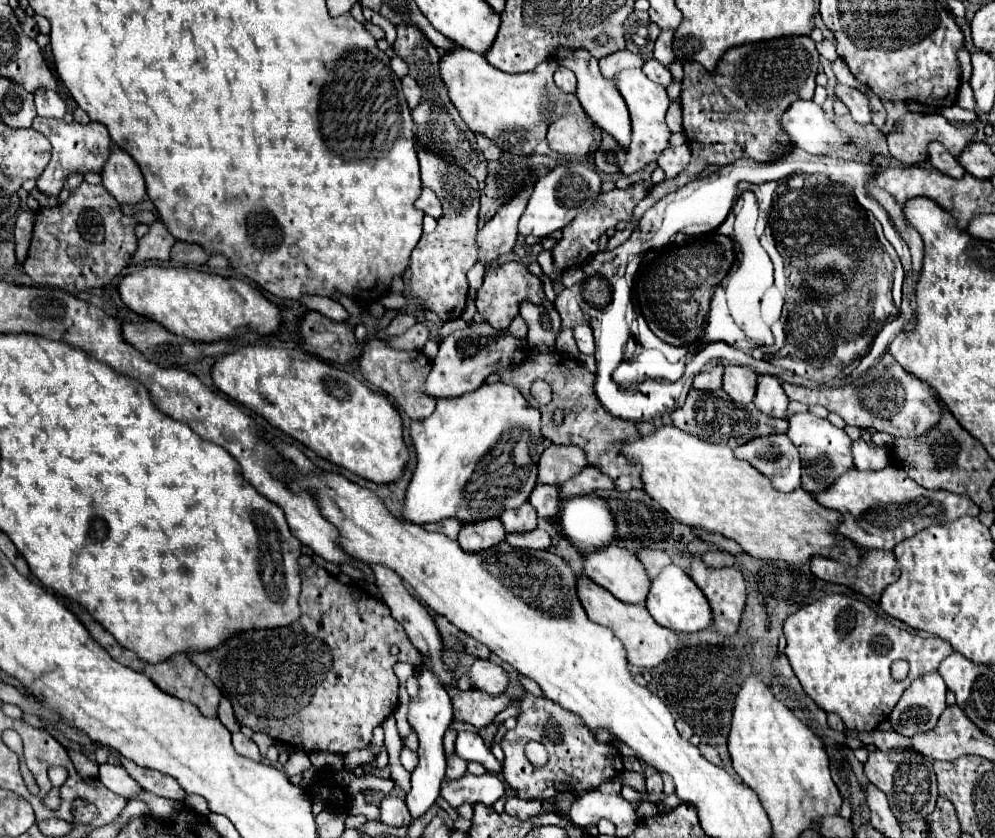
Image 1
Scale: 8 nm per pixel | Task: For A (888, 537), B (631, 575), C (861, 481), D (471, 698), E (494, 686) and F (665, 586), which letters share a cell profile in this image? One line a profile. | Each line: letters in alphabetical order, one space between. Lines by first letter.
A C
B
D
E
F

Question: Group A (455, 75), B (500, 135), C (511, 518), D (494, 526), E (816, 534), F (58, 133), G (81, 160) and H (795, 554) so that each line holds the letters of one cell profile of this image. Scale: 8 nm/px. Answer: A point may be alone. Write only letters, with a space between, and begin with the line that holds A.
A B
C
D
E H
F G

